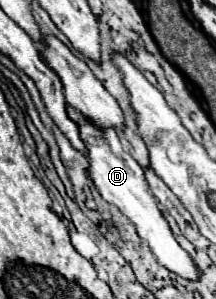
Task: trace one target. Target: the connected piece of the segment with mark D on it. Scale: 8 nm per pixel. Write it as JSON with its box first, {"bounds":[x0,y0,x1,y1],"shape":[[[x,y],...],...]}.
{"bounds":[66,105,198,279],"shape":[[[66,105],[66,109],[70,109],[70,117],[74,117],[74,121],[78,121],[78,131],[82,133],[82,141],[84,141],[86,151],[88,151],[86,153],[86,159],[88,159],[86,175],[94,183],[96,191],[108,203],[114,203],[136,225],[138,235],[150,245],[152,253],[158,257],[158,261],[164,267],[168,267],[170,271],[174,271],[174,273],[178,273],[186,279],[196,279],[198,271],[196,271],[192,259],[176,243],[174,235],[170,233],[170,227],[168,227],[166,219],[162,217],[162,213],[158,209],[158,203],[148,189],[148,183],[144,181],[144,173],[142,173],[140,165],[130,155],[124,153],[124,147],[122,147],[116,131],[106,129],[106,133],[98,133],[98,129],[94,129],[94,125],[90,125],[90,121],[86,121],[86,117],[82,117],[82,113],[78,113],[78,109],[74,109],[72,105]]]}

